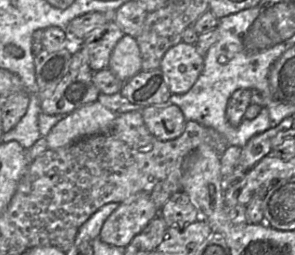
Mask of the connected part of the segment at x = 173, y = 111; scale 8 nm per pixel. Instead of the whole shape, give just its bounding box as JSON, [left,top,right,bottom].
[141,102,186,141]

